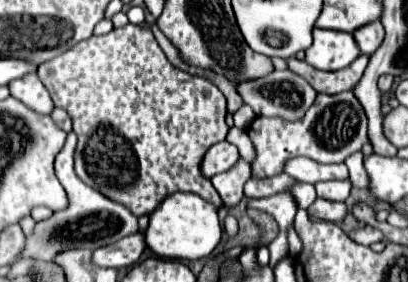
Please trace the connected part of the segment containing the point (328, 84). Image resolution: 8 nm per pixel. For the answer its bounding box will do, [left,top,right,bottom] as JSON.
[287,55,369,93]

